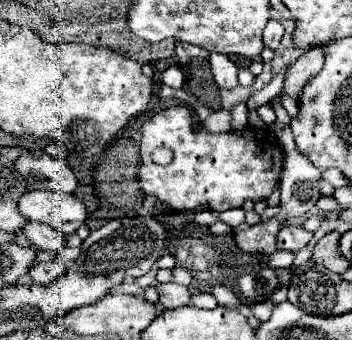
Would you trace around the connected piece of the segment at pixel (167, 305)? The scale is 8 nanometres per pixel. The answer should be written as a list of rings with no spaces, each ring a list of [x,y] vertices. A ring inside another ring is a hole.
[[[162,283],[158,285],[158,293],[160,293],[160,305],[164,309],[176,309],[176,307],[186,307],[190,305],[190,291],[184,285],[176,285],[176,283]]]

